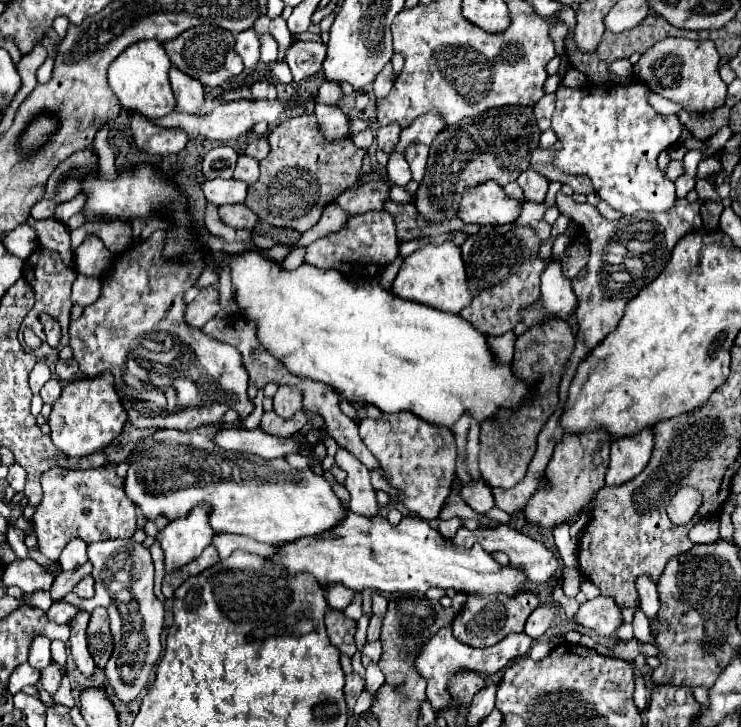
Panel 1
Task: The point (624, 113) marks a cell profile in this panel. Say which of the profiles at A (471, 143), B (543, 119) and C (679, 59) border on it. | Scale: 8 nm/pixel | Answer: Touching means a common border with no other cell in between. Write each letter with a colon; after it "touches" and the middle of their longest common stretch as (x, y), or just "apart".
A: touches (530, 155)
B: touches (553, 110)
C: touches (642, 80)

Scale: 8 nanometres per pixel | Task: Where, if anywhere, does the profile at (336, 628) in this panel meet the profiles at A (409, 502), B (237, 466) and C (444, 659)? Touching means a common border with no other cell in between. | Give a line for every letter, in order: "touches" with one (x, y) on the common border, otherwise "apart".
A: apart
B: apart
C: apart

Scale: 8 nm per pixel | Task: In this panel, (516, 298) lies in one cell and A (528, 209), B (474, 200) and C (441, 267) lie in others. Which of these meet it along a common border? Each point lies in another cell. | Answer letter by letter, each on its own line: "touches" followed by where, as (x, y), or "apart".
A: touches (521, 226)
B: touches (495, 225)
C: touches (466, 280)

